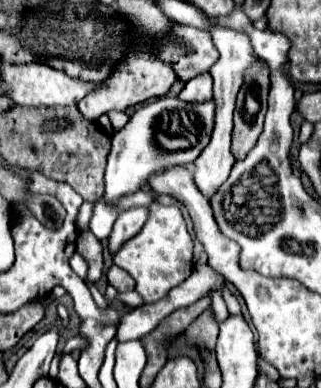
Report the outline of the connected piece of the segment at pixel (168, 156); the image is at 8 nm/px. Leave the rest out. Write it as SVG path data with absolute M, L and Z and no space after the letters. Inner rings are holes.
M157 97L153 101L147 101L143 103L143 107L139 107L129 123L113 135L113 145L111 145L111 151L107 155L107 169L105 169L105 195L103 195L103 203L107 207L115 207L117 199L123 197L123 195L131 195L135 191L139 191L143 185L149 185L149 177L157 171L165 171L169 167L175 167L175 165L189 165L197 159L197 155L205 149L205 145L209 143L209 135L211 135L211 129L213 129L213 111L215 111L215 101L207 101L203 105L189 105L181 99L173 99L173 97ZM177 109L187 109L187 111L193 111L199 121L201 121L201 135L199 139L195 141L193 147L187 147L187 149L177 149L177 151L167 151L167 149L161 149L161 145L157 143L155 139L155 133L157 133L157 127L151 127L149 125L149 119L161 119L161 115L165 111L177 111Z

